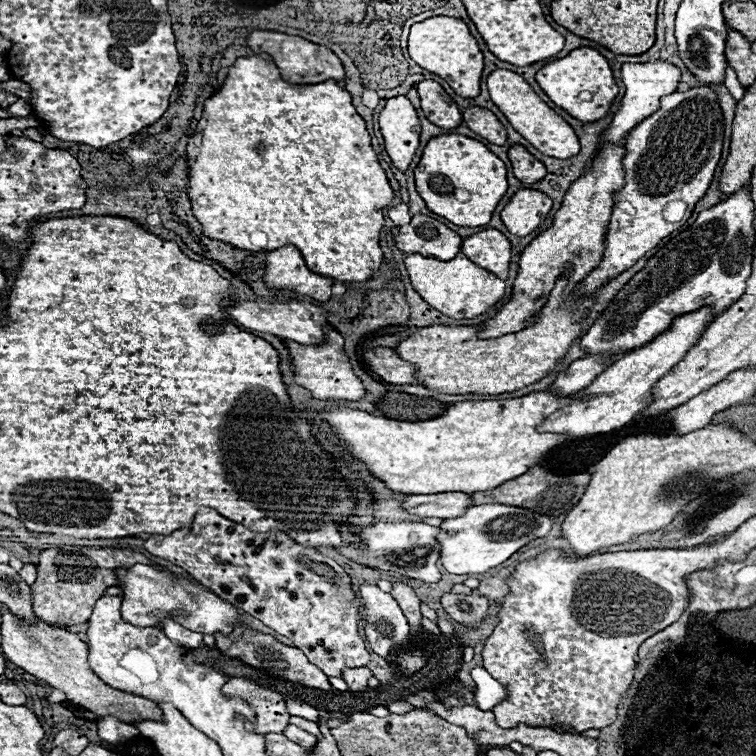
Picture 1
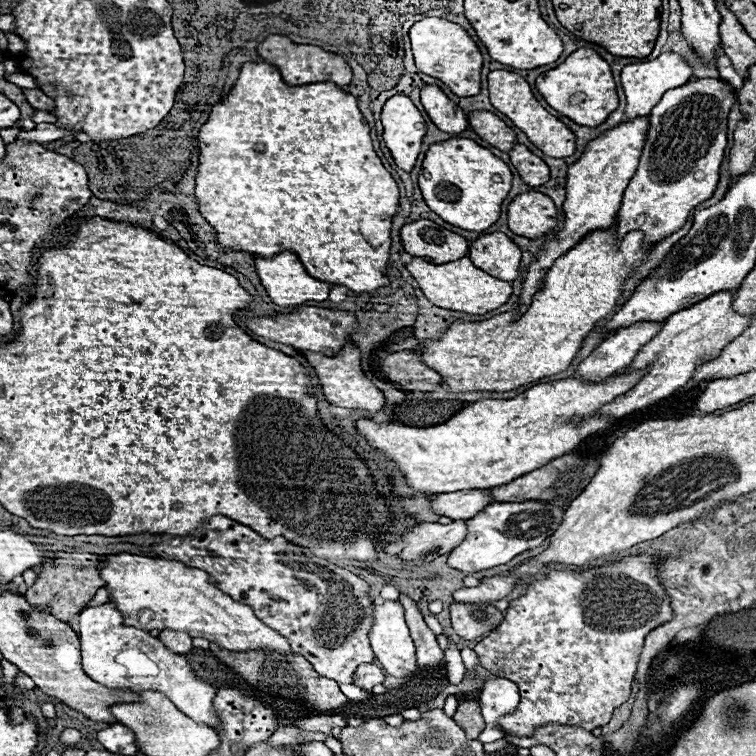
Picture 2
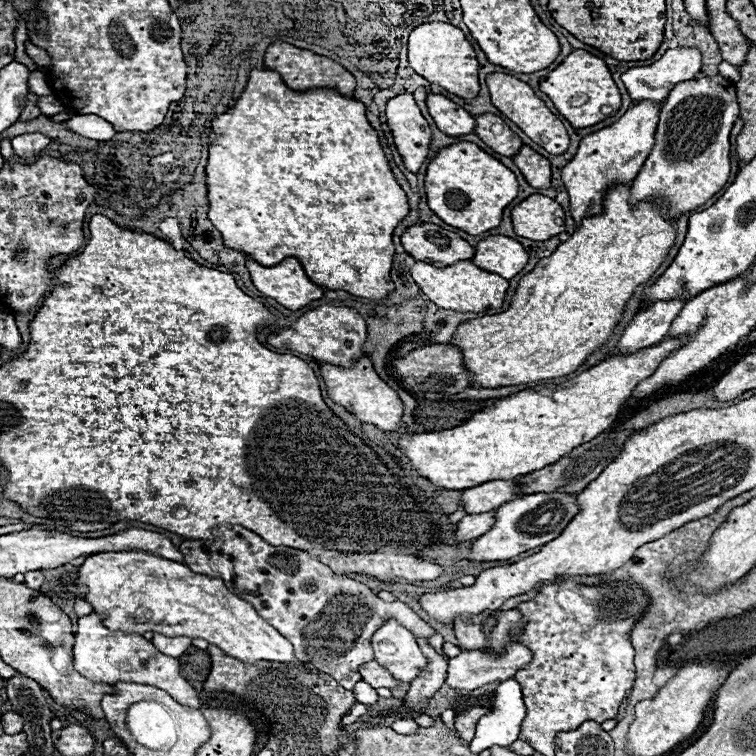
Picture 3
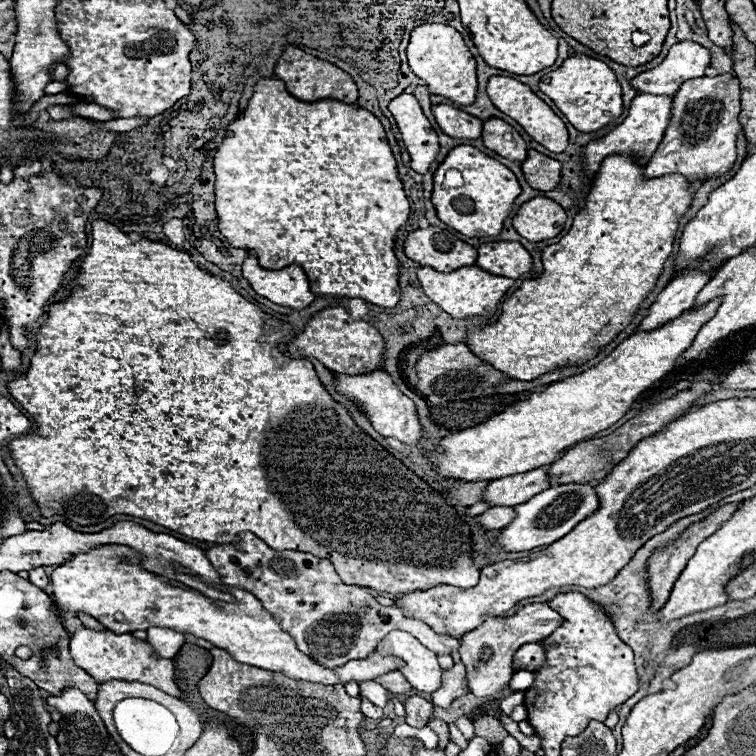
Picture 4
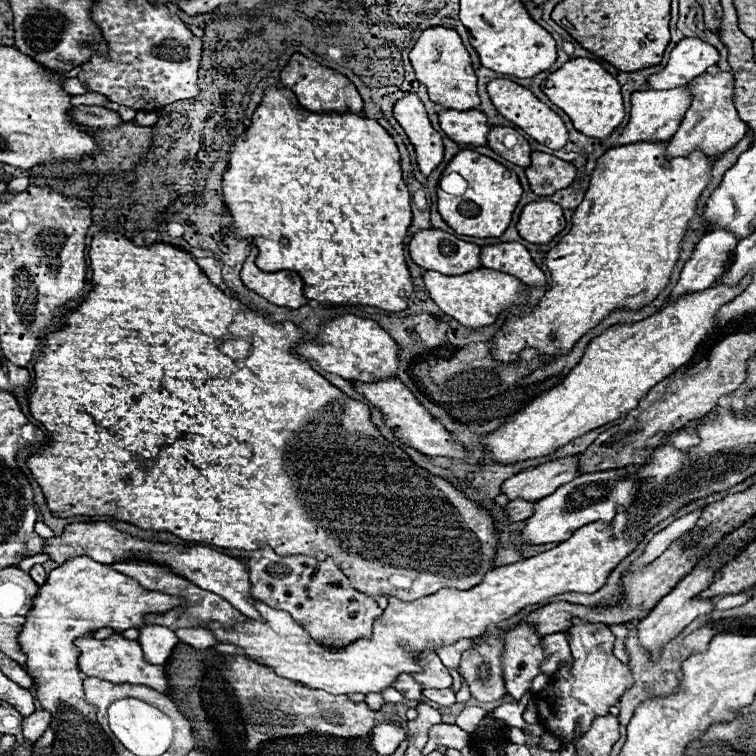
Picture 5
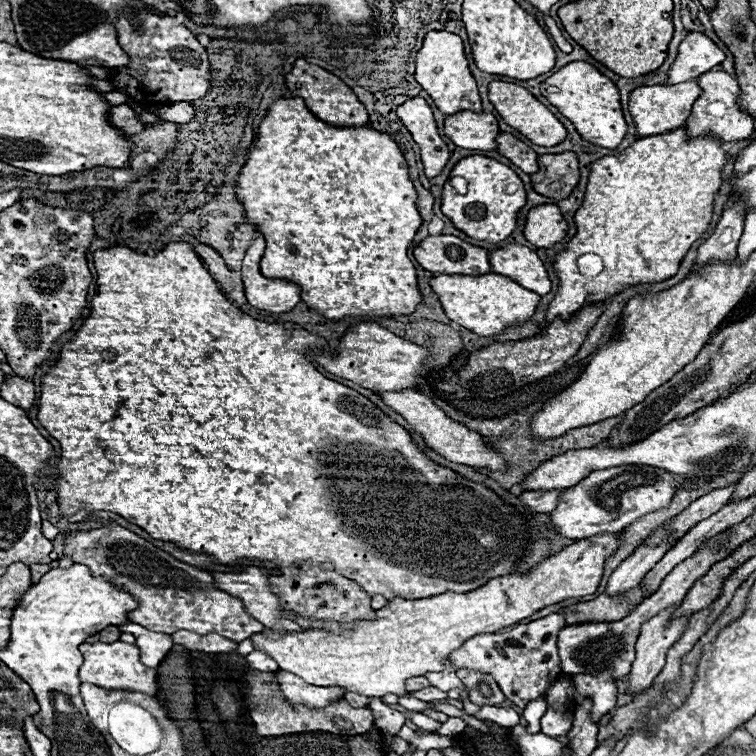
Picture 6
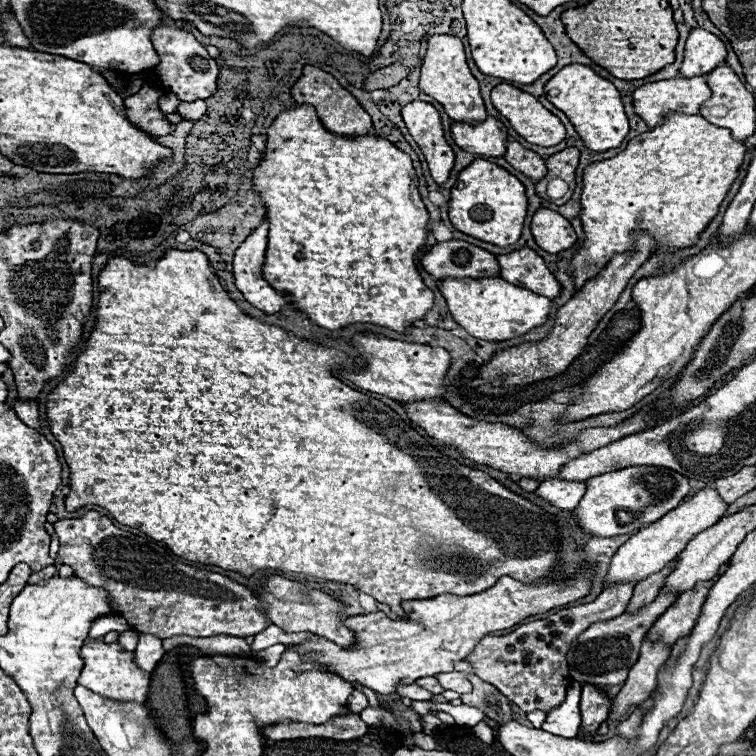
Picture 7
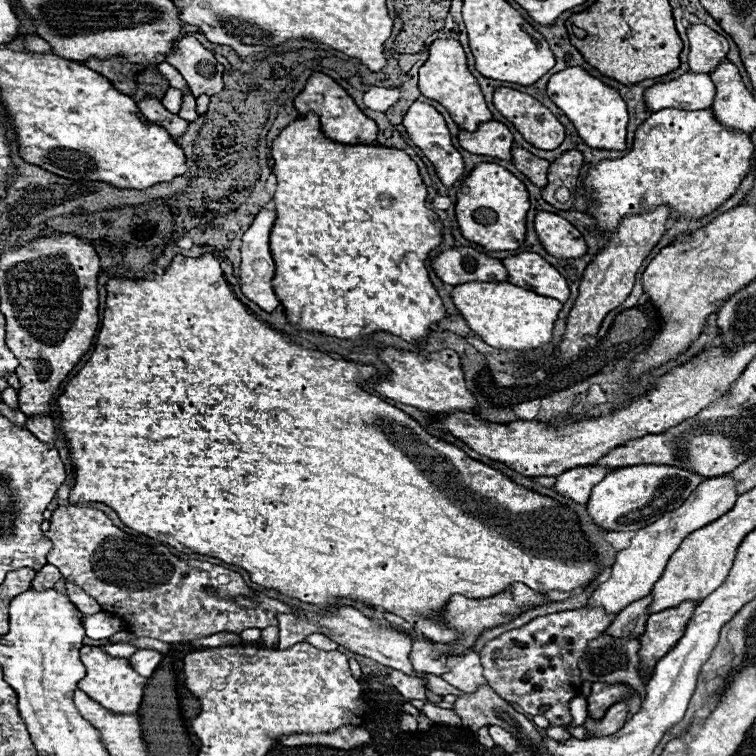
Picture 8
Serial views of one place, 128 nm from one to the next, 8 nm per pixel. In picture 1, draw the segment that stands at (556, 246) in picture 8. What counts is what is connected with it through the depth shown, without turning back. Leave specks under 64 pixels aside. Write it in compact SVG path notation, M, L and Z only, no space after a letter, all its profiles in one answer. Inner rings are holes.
M530 188L518 190L502 210L502 222L514 236L526 236L536 230L552 208L552 200Z

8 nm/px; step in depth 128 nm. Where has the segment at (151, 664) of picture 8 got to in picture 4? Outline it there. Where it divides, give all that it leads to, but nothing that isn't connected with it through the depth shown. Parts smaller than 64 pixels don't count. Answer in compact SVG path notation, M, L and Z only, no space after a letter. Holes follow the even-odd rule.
M150 628L146 640L152 644L152 648L158 652L158 656L172 660L184 644L184 634L170 632L166 628Z

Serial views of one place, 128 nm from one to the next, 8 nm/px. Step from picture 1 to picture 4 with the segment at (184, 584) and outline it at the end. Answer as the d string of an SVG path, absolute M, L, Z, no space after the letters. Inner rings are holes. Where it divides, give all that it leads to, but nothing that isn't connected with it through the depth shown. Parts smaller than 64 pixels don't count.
M102 546L74 556L70 562L58 566L50 576L56 596L56 608L72 612L82 610L116 634L148 630L152 626L170 628L180 634L192 634L196 638L212 642L216 648L226 650L240 664L282 672L296 680L326 686L346 684L350 680L356 680L358 684L364 680L374 680L376 676L382 676L390 670L398 670L398 664L402 664L402 660L394 660L392 656L378 656L376 652L372 652L366 660L350 660L336 670L322 668L320 664L312 664L306 654L298 652L294 640L248 592L234 586L222 586L222 590L230 592L236 602L210 600L196 590L172 586L170 578L148 572L140 562L142 556L134 548L126 546Z

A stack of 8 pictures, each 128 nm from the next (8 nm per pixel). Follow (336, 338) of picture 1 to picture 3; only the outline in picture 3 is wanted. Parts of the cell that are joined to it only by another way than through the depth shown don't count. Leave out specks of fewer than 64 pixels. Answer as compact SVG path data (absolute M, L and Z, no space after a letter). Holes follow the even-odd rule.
M366 356L358 358L350 368L338 368L328 362L318 362L318 364L320 364L320 374L326 382L326 392L336 404L356 414L362 422L376 424L382 432L394 432L398 428L402 418L402 402L398 394L384 380L378 378L378 374L372 368L372 362Z

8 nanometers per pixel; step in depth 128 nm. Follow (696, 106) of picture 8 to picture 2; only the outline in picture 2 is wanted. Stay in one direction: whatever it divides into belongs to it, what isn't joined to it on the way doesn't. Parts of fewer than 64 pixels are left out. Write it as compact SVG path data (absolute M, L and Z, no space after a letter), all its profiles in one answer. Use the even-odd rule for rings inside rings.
M636 118L632 122L618 124L616 128L604 132L596 140L592 140L582 158L568 168L568 180L566 180L566 200L564 200L564 228L556 234L554 240L546 240L542 244L542 252L532 258L528 266L528 274L522 284L522 294L518 300L518 308L526 310L530 304L530 298L542 288L542 280L546 276L546 268L554 264L556 258L566 254L570 248L574 248L584 236L588 236L594 230L610 230L616 224L616 212L620 208L620 200L624 196L624 190L630 182L630 178L636 172L640 152L644 148L644 138L648 130L648 118Z

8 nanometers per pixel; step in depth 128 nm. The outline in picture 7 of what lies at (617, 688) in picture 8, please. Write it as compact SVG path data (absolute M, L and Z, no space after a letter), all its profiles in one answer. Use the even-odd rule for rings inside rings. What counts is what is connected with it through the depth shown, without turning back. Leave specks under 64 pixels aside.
M592 684L582 686L582 700L580 700L580 712L582 712L582 726L586 736L594 736L598 726L606 720L610 712L612 702L606 698L606 694L598 692Z

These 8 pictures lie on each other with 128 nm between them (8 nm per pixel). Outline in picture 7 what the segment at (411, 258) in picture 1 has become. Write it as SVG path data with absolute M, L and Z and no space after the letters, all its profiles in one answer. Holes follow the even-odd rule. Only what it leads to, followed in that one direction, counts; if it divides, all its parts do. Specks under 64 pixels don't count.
M500 276L494 278L446 278L440 280L440 292L448 302L448 310L456 324L460 324L470 336L480 340L508 340L526 334L534 326L546 322L550 312L550 300L538 296L526 288L514 286Z

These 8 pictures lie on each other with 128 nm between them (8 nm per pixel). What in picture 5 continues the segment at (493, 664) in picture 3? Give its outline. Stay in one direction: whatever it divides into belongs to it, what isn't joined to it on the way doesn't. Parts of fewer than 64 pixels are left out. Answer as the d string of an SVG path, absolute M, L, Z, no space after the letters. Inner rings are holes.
M562 632L558 634L550 634L544 636L542 640L542 648L546 652L546 660L540 664L540 670L544 674L552 674L554 670L558 670L558 666L562 662L570 660L570 646L568 646L568 636ZM444 688L444 690L438 690L438 692L434 692L434 690L424 690L422 694L424 694L428 700L432 700L432 702L444 706L444 708L450 708L450 706L456 702L456 692L454 692L452 688Z

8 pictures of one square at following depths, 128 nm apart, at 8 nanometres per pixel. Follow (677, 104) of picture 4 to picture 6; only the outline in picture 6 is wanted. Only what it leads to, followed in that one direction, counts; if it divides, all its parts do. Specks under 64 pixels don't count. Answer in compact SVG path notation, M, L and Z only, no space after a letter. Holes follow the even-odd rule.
M710 70L698 78L698 86L702 88L702 94L694 102L692 114L686 120L686 132L690 138L712 136L722 142L738 142L738 140L748 138L754 132L754 120L736 106L740 86L734 76L730 76L724 70Z

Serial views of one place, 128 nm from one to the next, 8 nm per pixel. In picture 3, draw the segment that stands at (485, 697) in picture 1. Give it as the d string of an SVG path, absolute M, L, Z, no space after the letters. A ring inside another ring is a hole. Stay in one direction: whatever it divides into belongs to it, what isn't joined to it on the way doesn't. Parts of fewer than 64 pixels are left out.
M510 678L498 684L492 698L492 708L478 720L476 736L470 742L472 752L482 752L492 746L510 746L520 732L526 714L520 684Z

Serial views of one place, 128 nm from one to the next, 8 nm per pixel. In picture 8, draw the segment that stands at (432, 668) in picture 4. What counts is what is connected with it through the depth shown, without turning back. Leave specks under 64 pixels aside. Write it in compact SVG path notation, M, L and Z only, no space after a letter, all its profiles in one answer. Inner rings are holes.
M468 652L464 656L452 656L448 660L448 668L450 672L446 672L442 678L454 688L462 690L464 694L472 694L478 684L486 684L486 678L482 676L480 656L476 652Z

